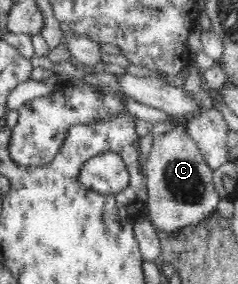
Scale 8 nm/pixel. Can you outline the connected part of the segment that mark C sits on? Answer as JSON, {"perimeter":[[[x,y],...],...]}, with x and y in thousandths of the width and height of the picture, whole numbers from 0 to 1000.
{"perimeter":[[[744,454],[693,465],[643,493],[630,532],[613,574],[613,722],[622,768],[655,810],[714,824],[752,820],[777,799],[912,750],[933,701],[908,673],[899,602],[870,585],[803,479]]]}

